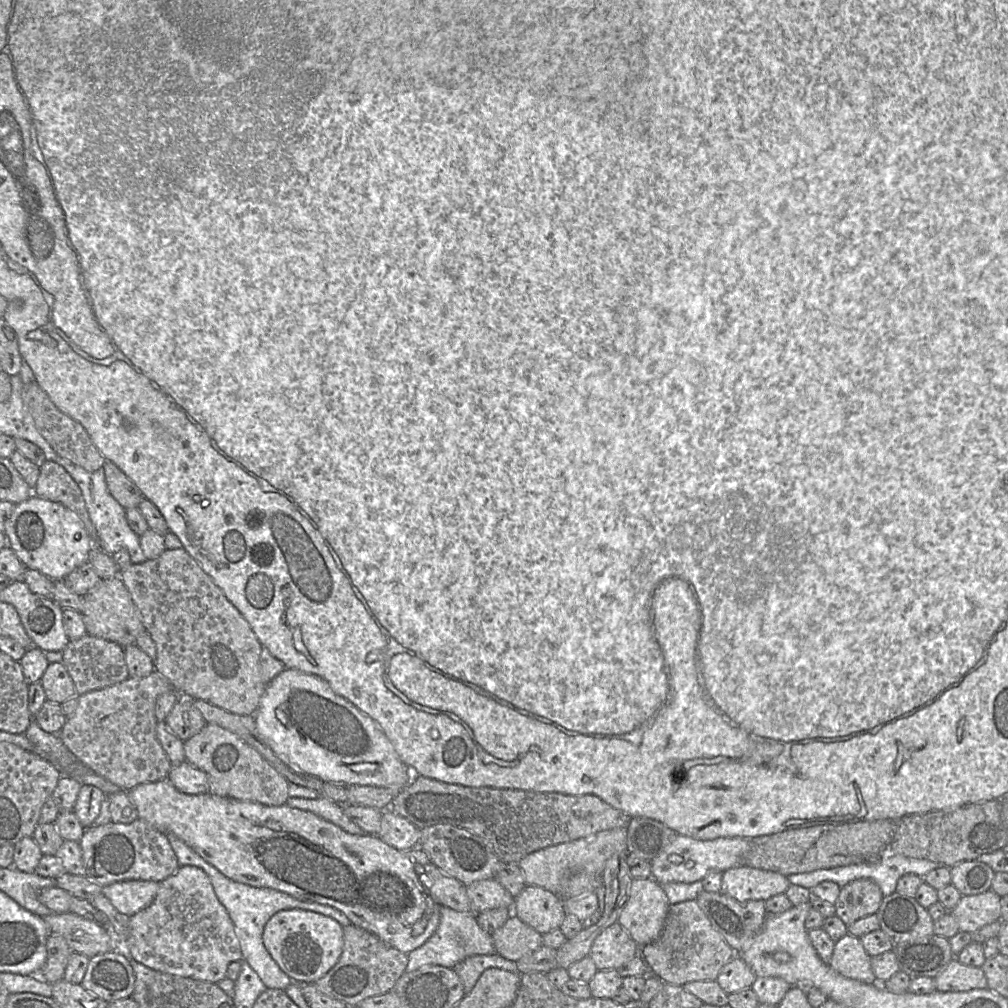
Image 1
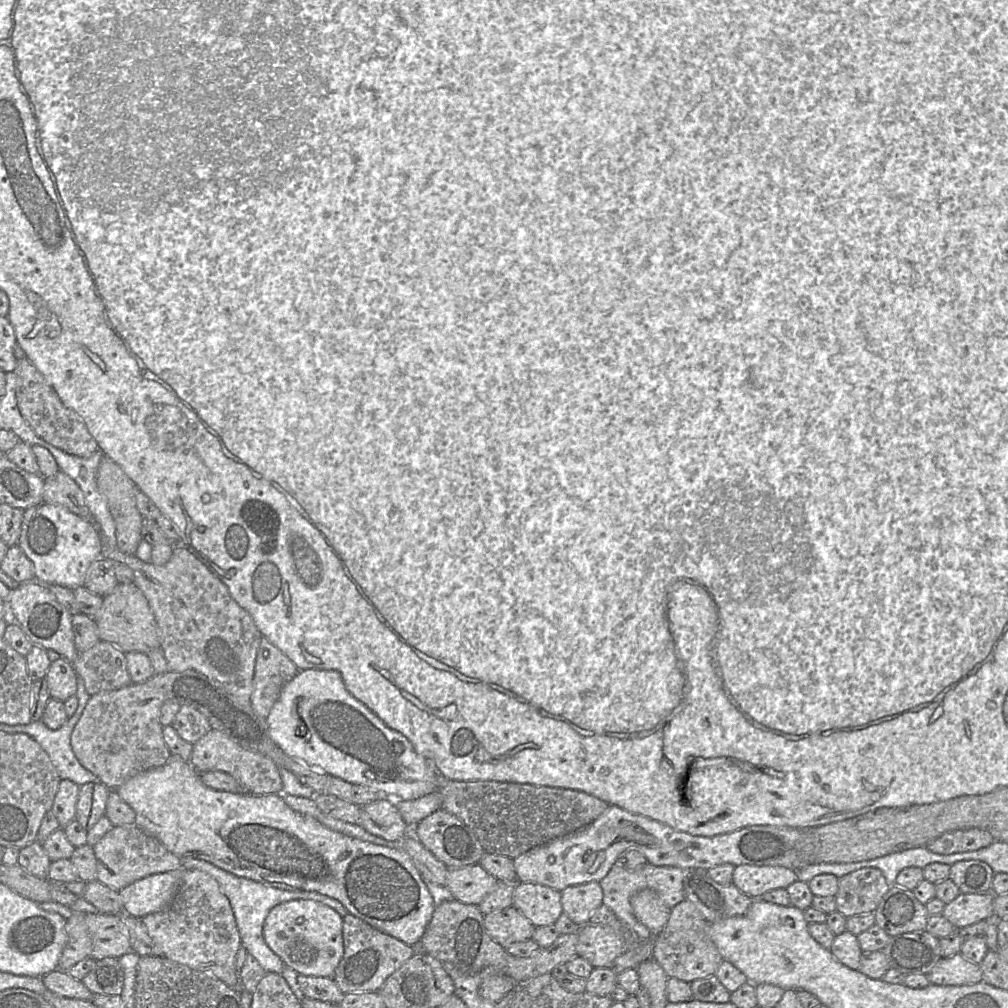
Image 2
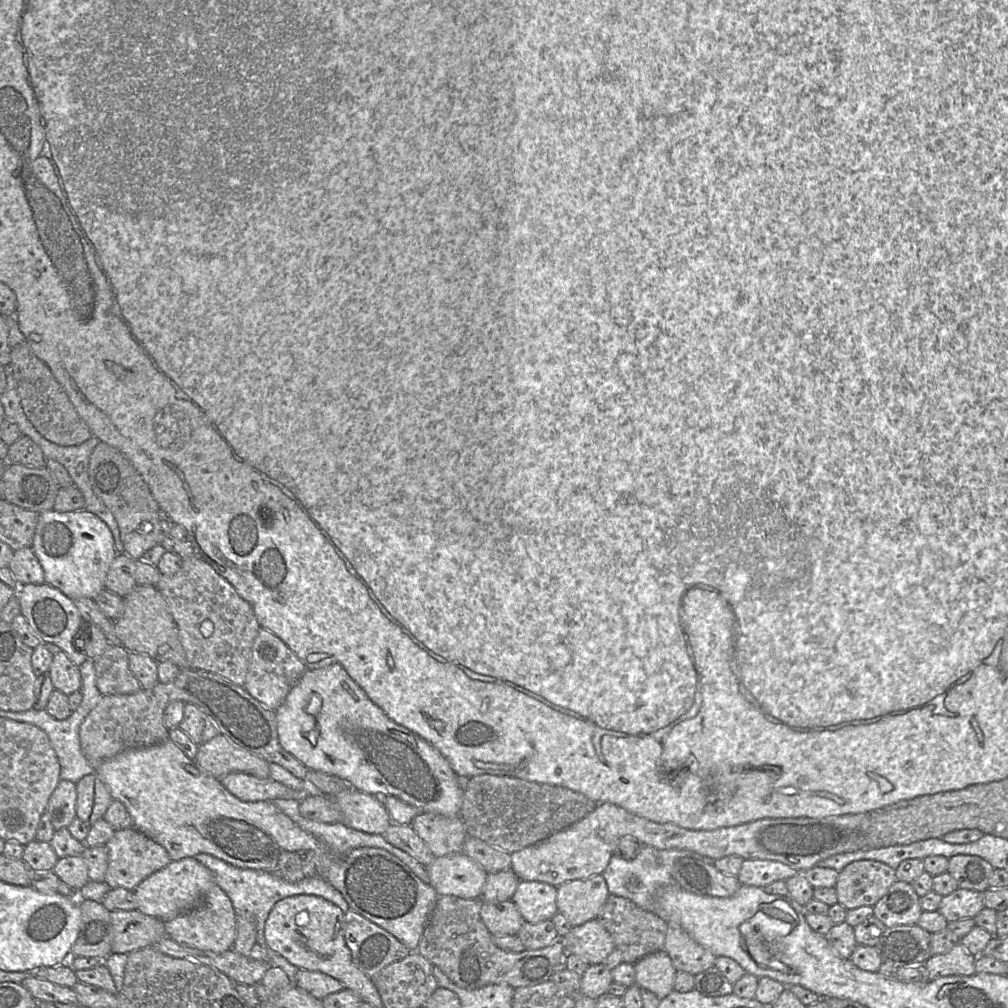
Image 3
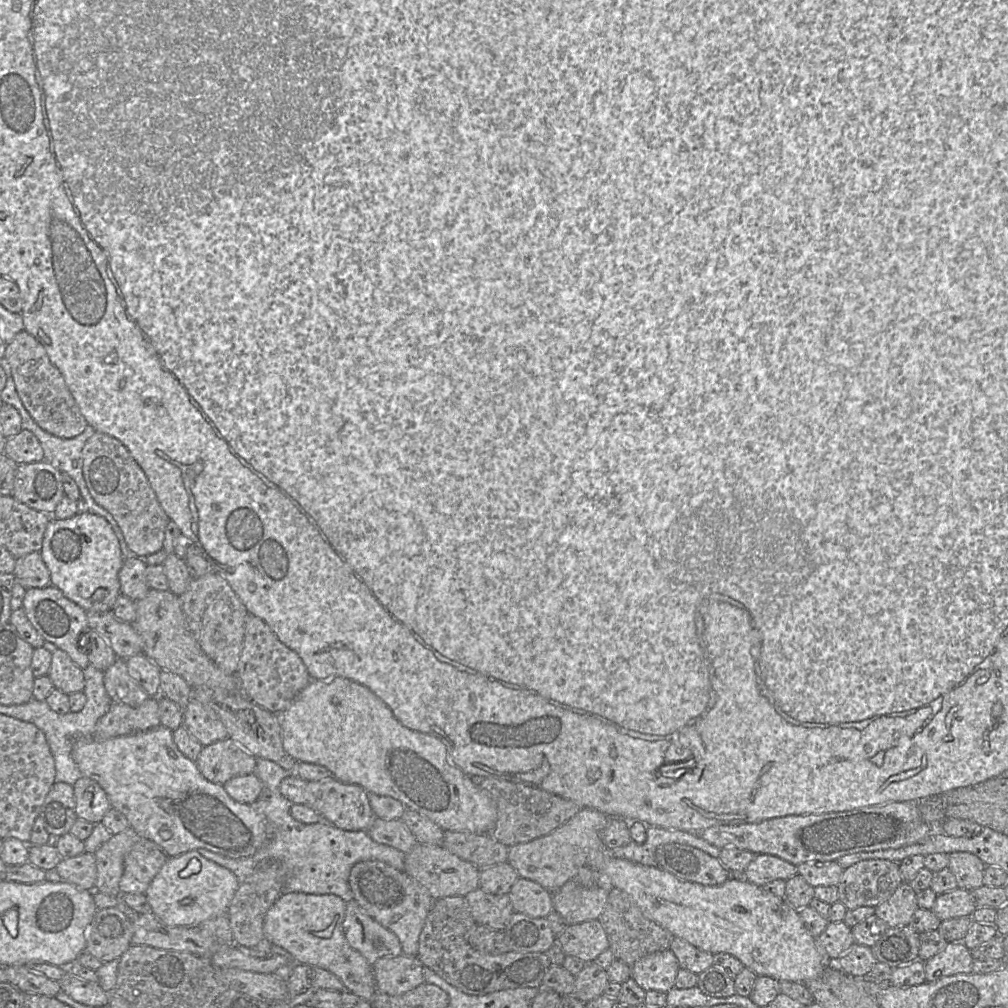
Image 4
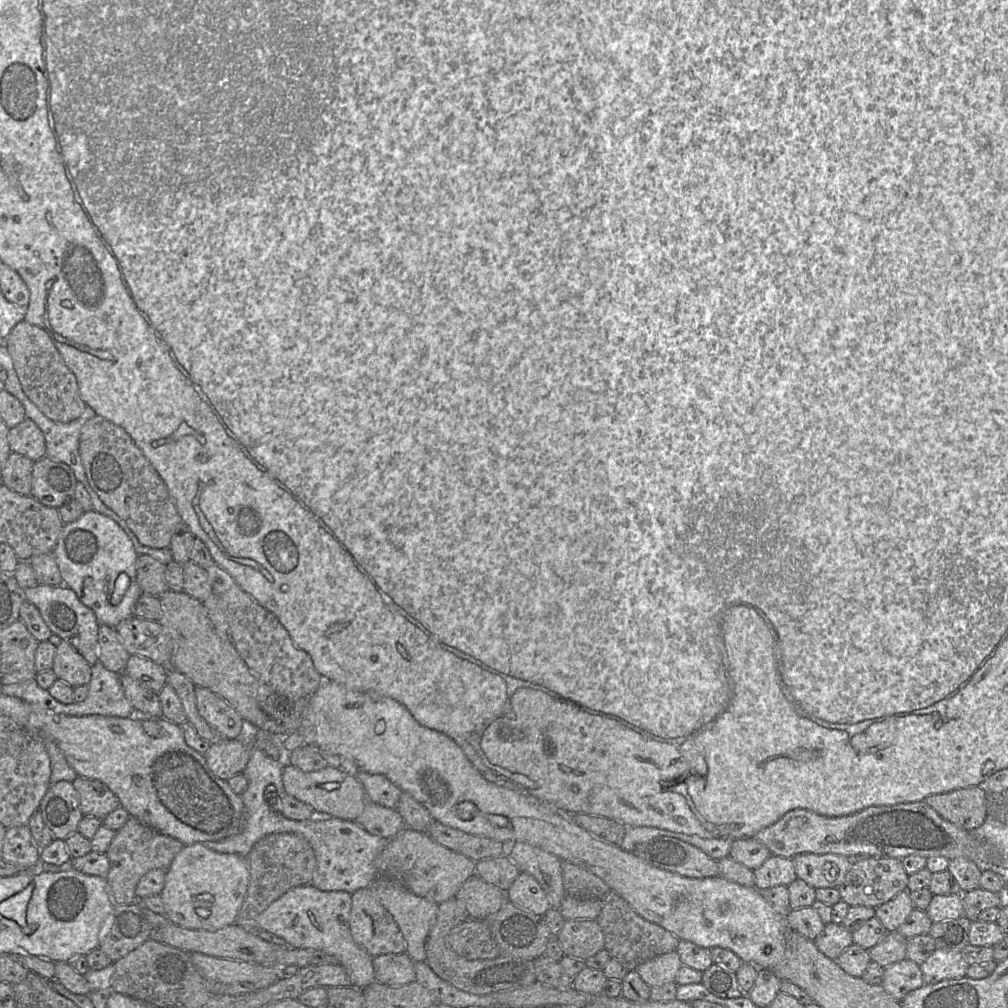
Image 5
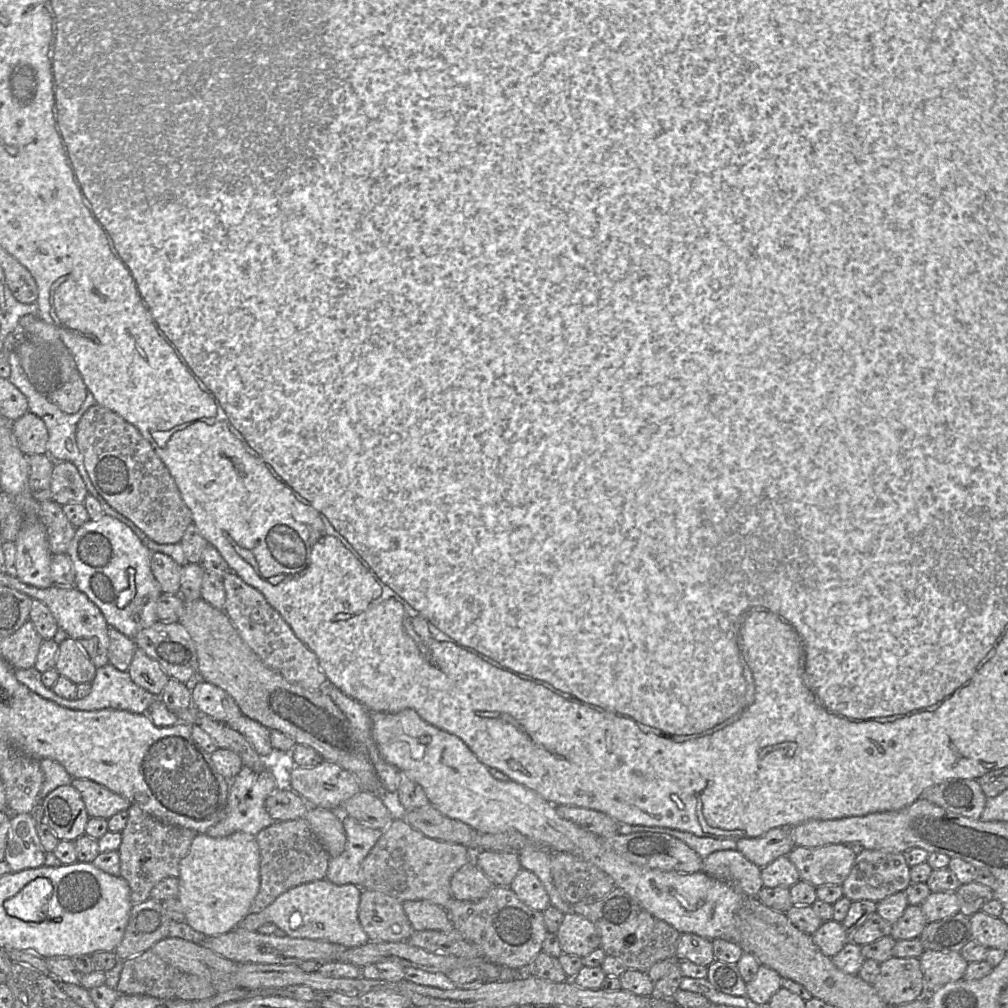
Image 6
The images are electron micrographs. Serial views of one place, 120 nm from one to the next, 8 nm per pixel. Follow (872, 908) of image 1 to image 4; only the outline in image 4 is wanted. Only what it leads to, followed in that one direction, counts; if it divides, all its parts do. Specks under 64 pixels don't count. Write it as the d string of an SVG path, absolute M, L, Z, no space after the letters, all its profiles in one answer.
M883 859L859 861L843 871L837 885L838 901L847 910L875 908L903 882L899 863Z

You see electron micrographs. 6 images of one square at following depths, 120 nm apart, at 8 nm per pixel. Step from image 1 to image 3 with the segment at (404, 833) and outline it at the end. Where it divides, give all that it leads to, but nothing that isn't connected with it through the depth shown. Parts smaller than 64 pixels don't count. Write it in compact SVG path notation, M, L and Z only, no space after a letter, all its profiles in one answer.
M349 788L330 797L341 812L340 823L349 828L382 835L392 824L386 807L374 795Z

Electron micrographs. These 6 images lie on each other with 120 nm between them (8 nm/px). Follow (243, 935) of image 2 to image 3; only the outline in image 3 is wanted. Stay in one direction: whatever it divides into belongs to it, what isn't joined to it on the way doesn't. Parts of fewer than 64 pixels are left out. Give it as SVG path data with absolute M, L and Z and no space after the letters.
M206 853L197 854L194 858L210 870L215 883L224 891L232 902L236 915L239 913L253 914L256 922L256 943L262 947L266 947L264 938L266 919L275 903L283 898L300 894L315 895L332 902L344 913L349 910L349 906L341 893L321 876L316 875L297 882L287 882L264 871L232 866Z

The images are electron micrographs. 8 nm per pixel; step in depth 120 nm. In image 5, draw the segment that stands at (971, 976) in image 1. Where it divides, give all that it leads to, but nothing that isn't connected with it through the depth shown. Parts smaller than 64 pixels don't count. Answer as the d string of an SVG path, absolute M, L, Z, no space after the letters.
M936 949L921 965L925 984L966 976L969 965L961 951Z

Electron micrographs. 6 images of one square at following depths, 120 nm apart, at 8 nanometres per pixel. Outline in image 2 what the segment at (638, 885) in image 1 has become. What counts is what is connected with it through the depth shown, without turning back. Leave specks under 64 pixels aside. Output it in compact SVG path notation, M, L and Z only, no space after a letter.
M643 889L631 897L636 919L648 928L652 937L657 936L666 925L670 910L653 889Z

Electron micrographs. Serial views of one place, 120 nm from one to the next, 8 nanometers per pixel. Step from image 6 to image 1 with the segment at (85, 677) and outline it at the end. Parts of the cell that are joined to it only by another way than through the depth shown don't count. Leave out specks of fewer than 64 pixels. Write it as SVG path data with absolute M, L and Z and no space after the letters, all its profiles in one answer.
M63 662L50 663L40 680L46 700L62 704L77 695L74 682Z

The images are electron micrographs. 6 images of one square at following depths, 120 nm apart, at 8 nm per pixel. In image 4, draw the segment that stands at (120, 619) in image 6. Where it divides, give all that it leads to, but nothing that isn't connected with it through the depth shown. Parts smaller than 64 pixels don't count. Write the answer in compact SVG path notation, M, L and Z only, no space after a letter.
M85 510L68 519L52 517L40 553L50 572L50 585L60 589L85 611L109 612L117 597L122 595L118 573L124 557L118 538L104 517Z

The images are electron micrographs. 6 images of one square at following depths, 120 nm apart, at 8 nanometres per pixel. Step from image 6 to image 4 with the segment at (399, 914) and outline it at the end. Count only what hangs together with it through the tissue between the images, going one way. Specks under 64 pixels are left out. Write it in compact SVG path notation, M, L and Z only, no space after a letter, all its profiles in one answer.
M353 898L346 903L342 929L349 945L371 966L382 957L402 954L398 937L370 917Z

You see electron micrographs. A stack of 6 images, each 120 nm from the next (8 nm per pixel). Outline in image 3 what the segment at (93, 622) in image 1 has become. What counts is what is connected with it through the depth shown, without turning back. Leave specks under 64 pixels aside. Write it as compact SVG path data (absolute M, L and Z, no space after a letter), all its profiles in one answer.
M136 585L123 598L123 613L114 621L117 642L129 653L146 654L159 662L171 662L180 669L188 668L178 627L161 593L154 586Z

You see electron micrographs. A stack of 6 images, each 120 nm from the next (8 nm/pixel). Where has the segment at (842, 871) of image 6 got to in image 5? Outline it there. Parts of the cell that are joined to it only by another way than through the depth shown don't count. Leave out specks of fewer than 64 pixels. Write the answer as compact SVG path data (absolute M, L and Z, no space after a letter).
M803 853L792 858L798 878L814 889L838 888L849 871L852 858L838 854Z

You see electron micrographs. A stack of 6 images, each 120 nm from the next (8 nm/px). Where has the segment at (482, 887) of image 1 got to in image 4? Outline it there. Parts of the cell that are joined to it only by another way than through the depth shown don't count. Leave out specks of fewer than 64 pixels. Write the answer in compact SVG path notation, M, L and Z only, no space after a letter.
M417 843L405 854L404 872L426 888L434 900L448 896L465 897L479 887L480 870L449 852L443 845Z

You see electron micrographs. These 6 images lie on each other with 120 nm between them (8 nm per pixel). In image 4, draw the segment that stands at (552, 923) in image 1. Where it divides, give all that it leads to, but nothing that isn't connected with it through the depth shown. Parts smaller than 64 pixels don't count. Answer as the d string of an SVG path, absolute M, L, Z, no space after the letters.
M518 877L508 896L514 912L531 918L546 918L553 909L552 893L540 884Z

